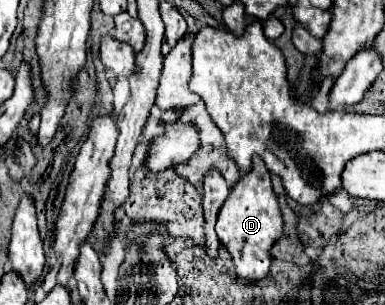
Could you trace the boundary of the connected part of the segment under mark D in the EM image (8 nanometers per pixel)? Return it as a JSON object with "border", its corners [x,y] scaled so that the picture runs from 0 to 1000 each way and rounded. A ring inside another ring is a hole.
{"border":[[[657,508],[657,541],[642,567],[626,567],[621,593],[600,613],[584,666],[569,685],[564,738],[558,738],[569,790],[595,816],[605,836],[616,908],[631,921],[668,921],[683,915],[704,869],[699,816],[735,764],[735,725],[719,646],[704,620],[699,561],[673,508]]]}

